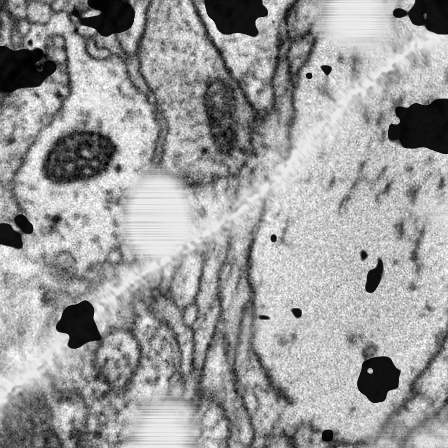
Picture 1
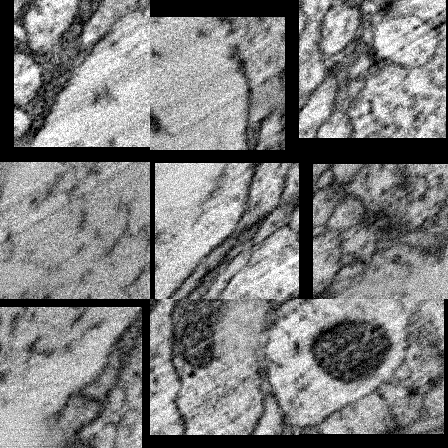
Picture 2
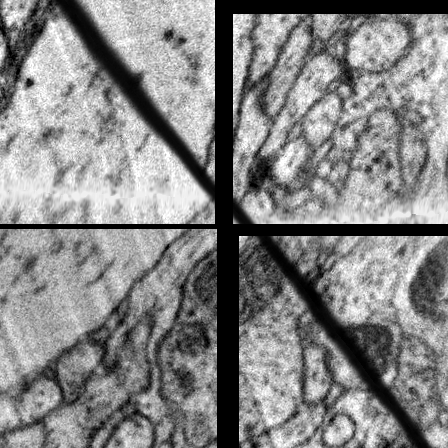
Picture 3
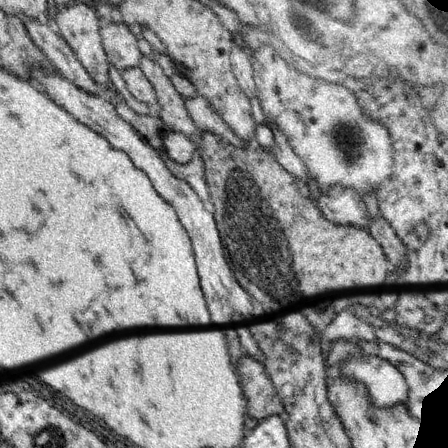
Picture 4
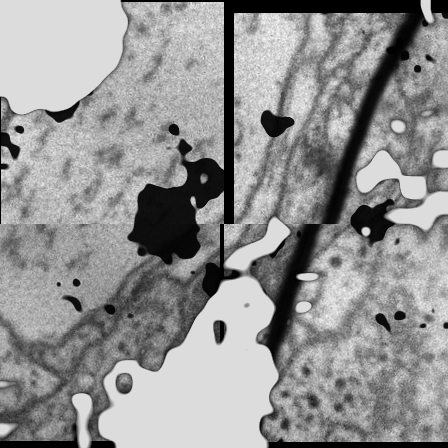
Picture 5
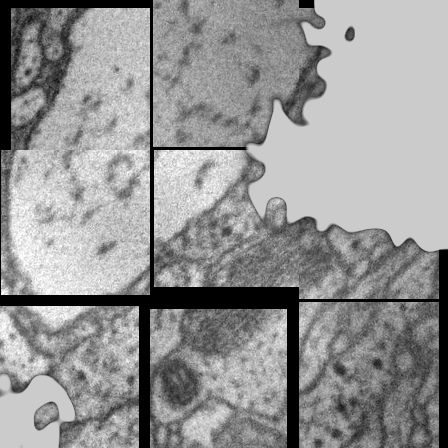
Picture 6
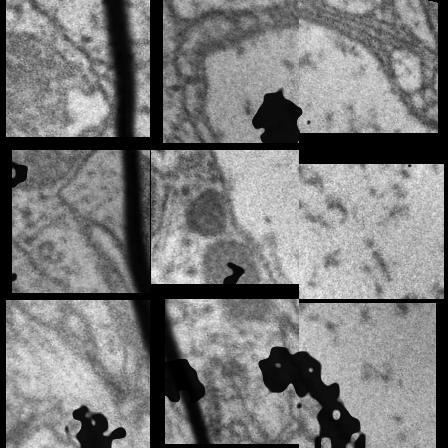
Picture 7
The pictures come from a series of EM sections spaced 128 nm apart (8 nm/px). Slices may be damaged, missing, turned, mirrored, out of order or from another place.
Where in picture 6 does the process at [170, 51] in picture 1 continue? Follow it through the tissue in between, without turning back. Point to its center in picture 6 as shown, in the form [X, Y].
[246, 328]

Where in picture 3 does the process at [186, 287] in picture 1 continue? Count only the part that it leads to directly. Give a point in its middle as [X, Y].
[292, 158]

